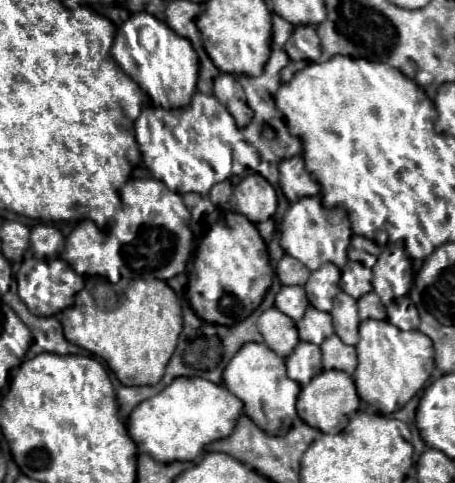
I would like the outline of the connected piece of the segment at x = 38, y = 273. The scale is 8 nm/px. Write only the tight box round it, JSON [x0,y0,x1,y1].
[18,260,84,316]

